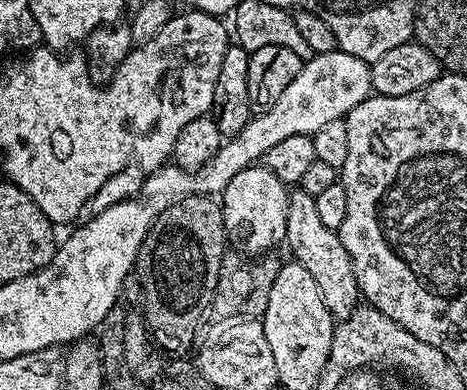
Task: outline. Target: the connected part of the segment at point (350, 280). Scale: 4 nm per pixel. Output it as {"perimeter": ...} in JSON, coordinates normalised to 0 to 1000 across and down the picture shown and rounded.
{"perimeter":[[[642,485],[619,490],[608,621],[619,623],[621,638],[627,641],[625,662],[645,674],[649,690],[666,700],[666,710],[675,710],[675,731],[683,731],[683,751],[692,751],[692,772],[704,800],[724,821],[743,818],[769,777],[760,690],[743,638],[734,638],[728,600],[700,587],[700,577],[692,577],[692,564],[683,559],[677,513],[679,505]]]}

